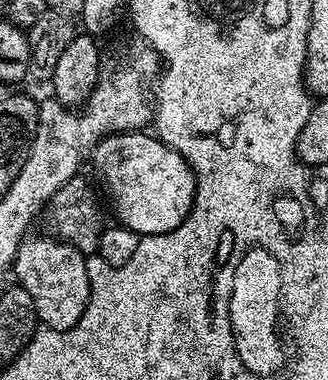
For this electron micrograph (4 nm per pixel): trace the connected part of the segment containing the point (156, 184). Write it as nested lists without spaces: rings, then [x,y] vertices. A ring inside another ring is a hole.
[[[125,129],[125,131],[120,135],[120,133],[114,133],[105,139],[100,139],[96,147],[93,149],[91,156],[91,167],[101,174],[101,179],[105,182],[105,191],[109,194],[109,199],[113,202],[113,211],[117,214],[116,222],[122,227],[131,229],[136,235],[158,235],[159,233],[171,233],[179,225],[183,225],[183,221],[189,215],[189,210],[193,207],[193,198],[197,192],[197,179],[193,176],[193,169],[189,166],[188,161],[182,157],[180,153],[174,147],[168,147],[162,139],[158,139],[156,134],[149,133],[149,135],[144,135],[144,130],[141,129]]]

